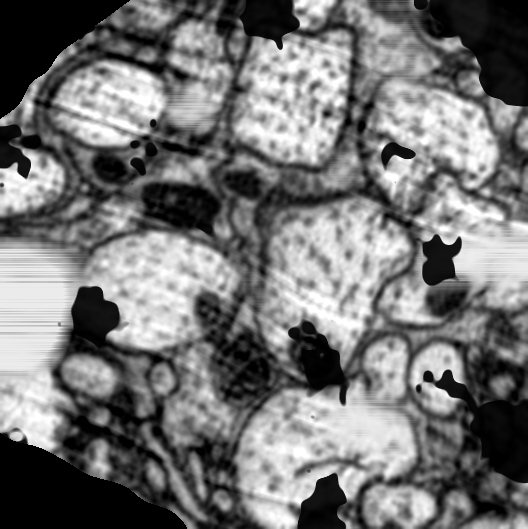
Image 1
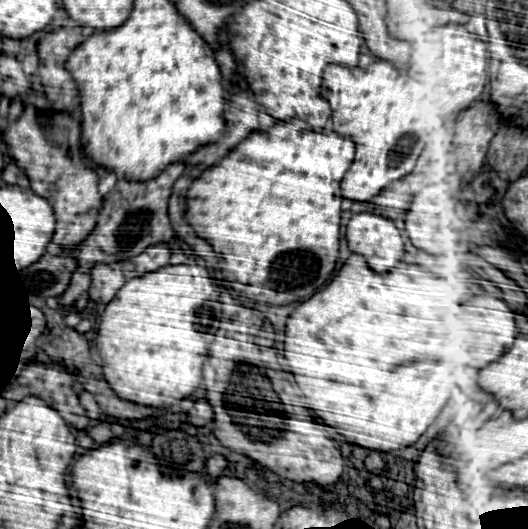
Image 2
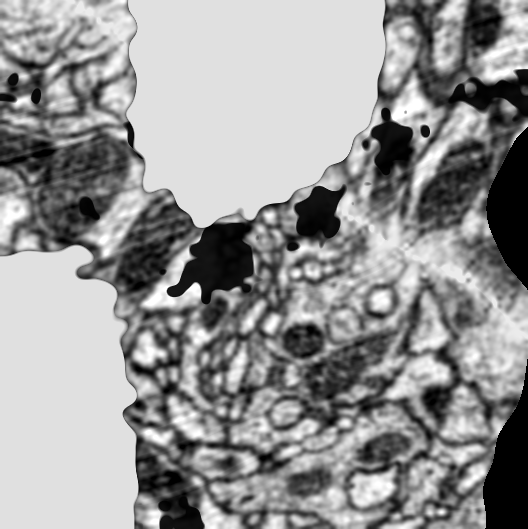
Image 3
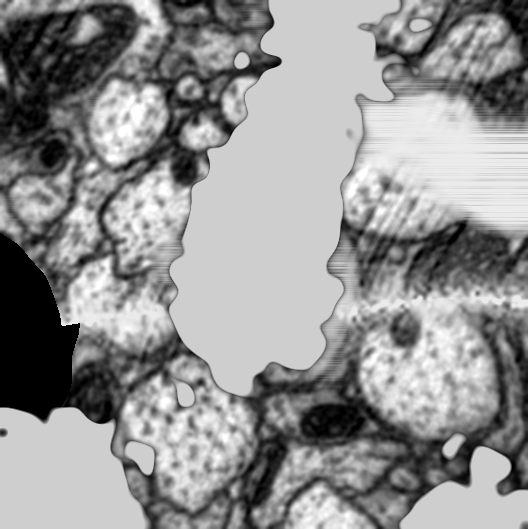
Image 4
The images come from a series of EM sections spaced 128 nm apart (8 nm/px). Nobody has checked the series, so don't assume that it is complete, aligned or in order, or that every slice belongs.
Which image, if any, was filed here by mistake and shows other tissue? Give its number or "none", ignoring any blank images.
3

